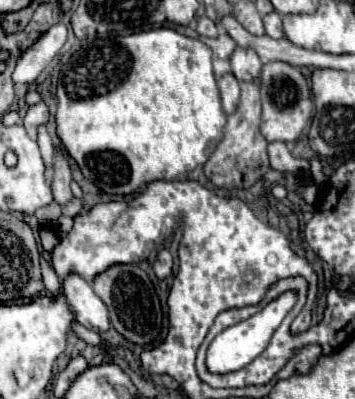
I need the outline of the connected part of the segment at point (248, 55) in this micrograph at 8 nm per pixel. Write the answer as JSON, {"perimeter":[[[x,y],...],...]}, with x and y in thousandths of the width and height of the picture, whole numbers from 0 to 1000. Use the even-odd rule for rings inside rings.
{"perimeter":[[[665,118],[665,128],[648,143],[648,163],[654,163],[654,188],[670,203],[721,203],[732,188],[738,153],[721,138],[721,128]]]}

